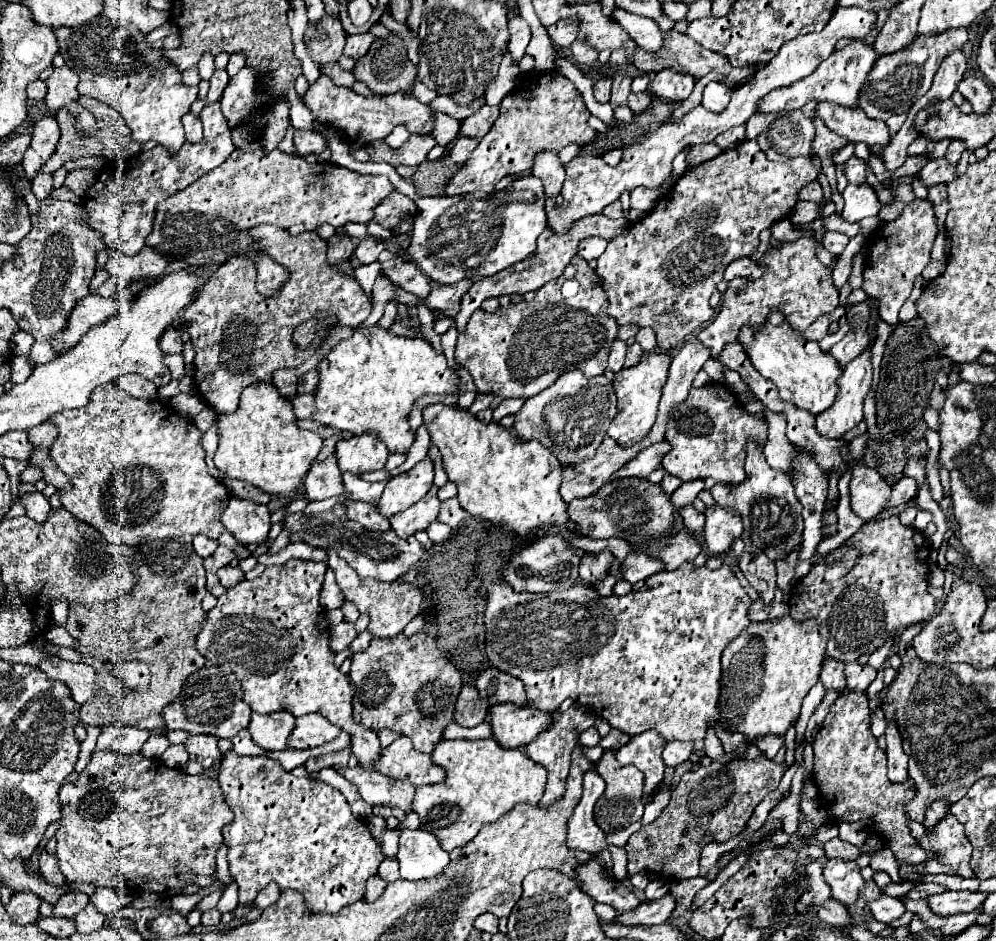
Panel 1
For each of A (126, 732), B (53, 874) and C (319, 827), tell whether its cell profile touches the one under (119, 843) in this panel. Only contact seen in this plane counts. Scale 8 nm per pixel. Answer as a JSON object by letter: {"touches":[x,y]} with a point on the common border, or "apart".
{"A":{"touches":[117,751]},"B":{"touches":[59,867]},"C":{"touches":[228,807]}}

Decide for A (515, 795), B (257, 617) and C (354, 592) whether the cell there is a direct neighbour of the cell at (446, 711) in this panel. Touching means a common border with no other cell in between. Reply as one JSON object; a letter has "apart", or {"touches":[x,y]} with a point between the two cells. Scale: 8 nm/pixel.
{"A":{"touches":[435,747]},"B":{"touches":[352,708]},"C":{"touches":[388,637]}}

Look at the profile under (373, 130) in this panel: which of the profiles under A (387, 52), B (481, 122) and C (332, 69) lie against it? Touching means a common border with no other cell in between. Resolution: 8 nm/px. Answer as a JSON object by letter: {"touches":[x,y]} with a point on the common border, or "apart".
{"A":{"touches":[393,93]},"B":{"touches":[473,113]},"C":{"touches":[334,82]}}

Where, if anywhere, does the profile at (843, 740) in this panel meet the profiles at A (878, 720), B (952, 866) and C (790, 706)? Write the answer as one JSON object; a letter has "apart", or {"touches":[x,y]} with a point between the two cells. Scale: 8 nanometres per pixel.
{"A":{"touches":[869,721]},"B":{"touches":[917,846]},"C":"apart"}

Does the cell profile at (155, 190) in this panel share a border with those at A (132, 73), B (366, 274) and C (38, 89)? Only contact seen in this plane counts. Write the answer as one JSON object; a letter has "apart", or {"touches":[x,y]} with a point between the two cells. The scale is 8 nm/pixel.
{"A":{"touches":[169,149]},"B":"apart","C":"apart"}

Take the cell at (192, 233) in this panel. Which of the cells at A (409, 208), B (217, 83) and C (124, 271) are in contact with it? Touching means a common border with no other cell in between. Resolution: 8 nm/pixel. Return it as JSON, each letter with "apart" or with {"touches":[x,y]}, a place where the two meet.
{"A":{"touches":[380,203]},"B":"apart","C":{"touches":[161,254]}}

